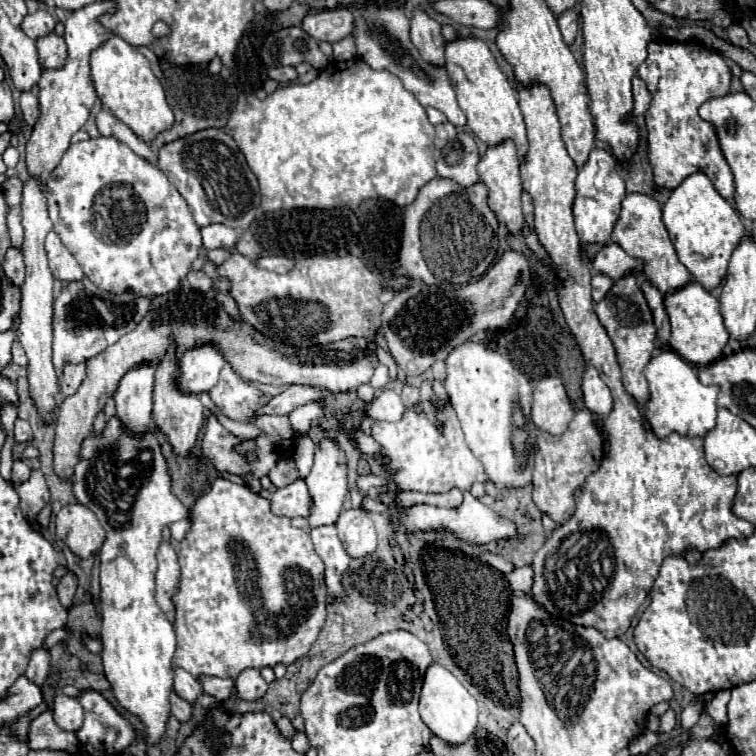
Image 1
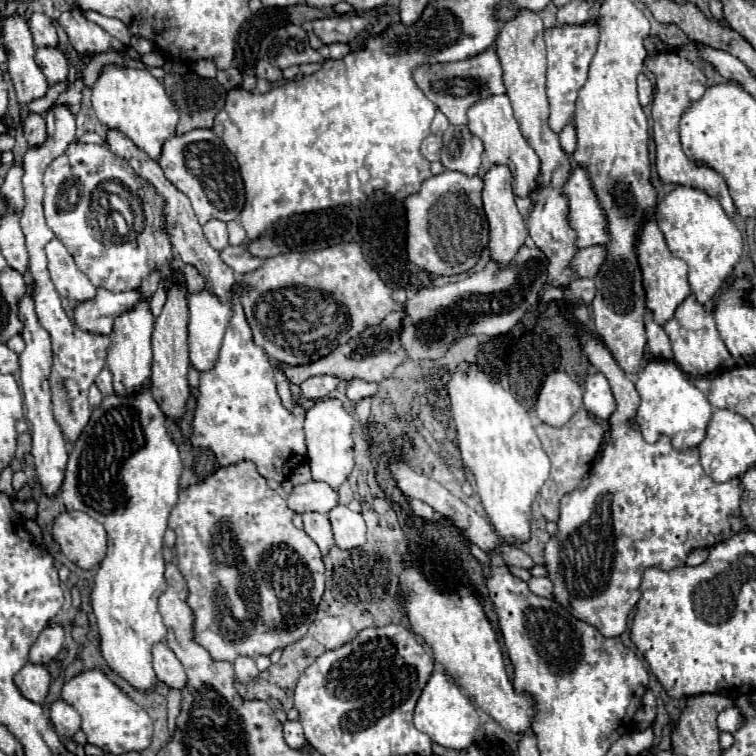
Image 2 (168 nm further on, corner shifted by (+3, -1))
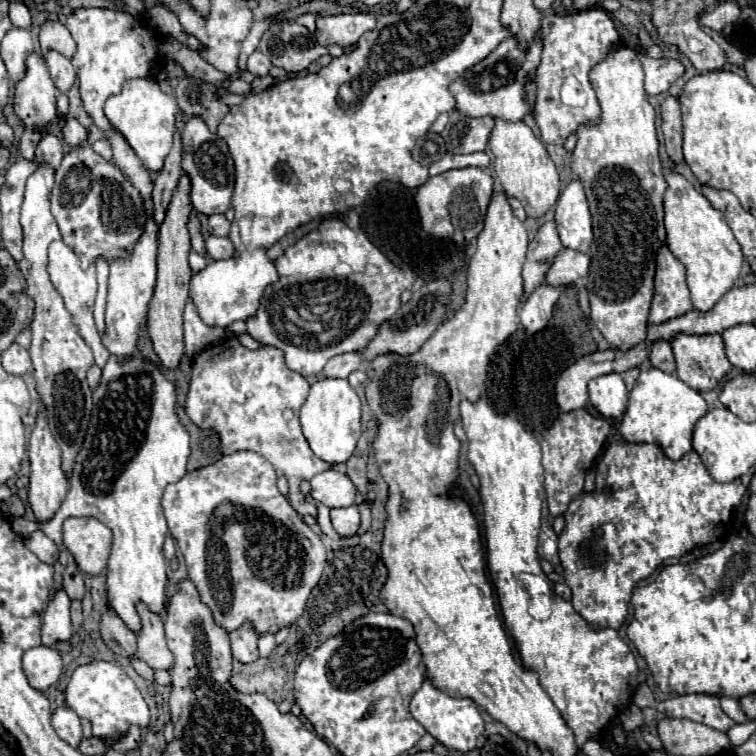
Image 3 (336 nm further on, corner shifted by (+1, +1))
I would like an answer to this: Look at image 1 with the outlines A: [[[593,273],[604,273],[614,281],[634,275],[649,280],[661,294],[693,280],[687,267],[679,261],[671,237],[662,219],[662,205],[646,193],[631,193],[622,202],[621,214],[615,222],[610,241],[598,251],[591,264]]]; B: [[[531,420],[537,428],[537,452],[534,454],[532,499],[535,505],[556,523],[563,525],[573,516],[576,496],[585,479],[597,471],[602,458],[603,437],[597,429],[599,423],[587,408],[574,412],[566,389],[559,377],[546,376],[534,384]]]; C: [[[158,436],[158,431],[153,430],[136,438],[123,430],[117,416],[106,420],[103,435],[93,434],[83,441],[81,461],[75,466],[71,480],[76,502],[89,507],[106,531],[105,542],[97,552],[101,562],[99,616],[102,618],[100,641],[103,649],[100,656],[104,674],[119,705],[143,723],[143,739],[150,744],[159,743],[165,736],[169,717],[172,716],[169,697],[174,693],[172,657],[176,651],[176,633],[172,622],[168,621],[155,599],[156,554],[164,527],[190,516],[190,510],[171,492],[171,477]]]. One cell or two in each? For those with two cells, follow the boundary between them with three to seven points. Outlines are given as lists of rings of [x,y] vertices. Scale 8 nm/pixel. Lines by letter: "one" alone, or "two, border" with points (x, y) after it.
A: two, border (610, 241), (616, 242), (630, 255), (639, 258), (643, 262), (643, 272), (640, 276)
B: two, border (575, 412), (561, 434), (551, 434), (544, 430), (537, 430)
C: one

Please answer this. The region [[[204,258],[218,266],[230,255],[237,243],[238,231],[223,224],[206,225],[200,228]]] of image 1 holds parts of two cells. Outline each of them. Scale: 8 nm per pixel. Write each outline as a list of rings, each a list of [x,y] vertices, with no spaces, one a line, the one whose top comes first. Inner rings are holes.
[[[223,224],[206,225],[200,228],[203,251],[214,249],[232,249],[237,243],[238,231]]]
[[[214,249],[204,251],[204,258],[212,265],[218,266],[225,261],[225,258],[232,253],[232,249]]]

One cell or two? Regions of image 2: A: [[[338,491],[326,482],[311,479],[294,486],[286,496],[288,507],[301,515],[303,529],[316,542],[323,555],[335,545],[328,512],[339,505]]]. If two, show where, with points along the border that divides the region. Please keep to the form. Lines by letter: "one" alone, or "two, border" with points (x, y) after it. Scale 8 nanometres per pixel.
A: two, border (300, 514), (305, 511), (317, 511), (327, 515)

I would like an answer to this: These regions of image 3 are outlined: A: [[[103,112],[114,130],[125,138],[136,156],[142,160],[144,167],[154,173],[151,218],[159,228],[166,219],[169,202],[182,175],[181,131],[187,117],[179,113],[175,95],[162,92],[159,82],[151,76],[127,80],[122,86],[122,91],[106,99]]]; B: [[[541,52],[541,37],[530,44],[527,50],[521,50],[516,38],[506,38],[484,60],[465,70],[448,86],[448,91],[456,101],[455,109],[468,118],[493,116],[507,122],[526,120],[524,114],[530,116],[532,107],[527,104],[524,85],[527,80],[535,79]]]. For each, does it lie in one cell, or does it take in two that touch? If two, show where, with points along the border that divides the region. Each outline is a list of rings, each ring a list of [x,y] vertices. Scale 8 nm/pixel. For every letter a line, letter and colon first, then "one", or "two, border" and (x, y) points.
A: two, border (178, 112), (172, 145), (163, 160), (162, 167), (154, 174)
B: one

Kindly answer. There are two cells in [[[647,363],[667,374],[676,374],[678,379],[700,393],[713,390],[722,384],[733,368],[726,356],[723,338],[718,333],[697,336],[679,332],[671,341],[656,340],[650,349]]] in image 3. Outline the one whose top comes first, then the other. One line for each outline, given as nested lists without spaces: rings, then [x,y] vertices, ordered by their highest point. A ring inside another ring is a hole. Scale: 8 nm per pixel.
[[[679,332],[671,340],[671,345],[676,363],[677,378],[700,393],[713,390],[717,385],[722,384],[733,368],[726,356],[721,334],[697,336]]]
[[[656,340],[650,349],[649,366],[663,370],[667,374],[676,374],[676,363],[671,341]]]

